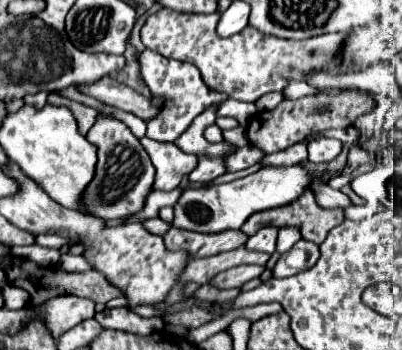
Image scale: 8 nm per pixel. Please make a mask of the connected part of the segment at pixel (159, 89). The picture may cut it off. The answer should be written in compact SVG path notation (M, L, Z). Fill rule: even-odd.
M144 51L140 55L140 73L144 83L148 85L152 97L162 97L164 105L160 105L160 113L148 121L146 135L156 141L176 141L192 123L196 115L204 109L218 105L228 99L226 93L208 89L200 77L200 71L192 63L182 63L176 59L166 59L154 51Z

